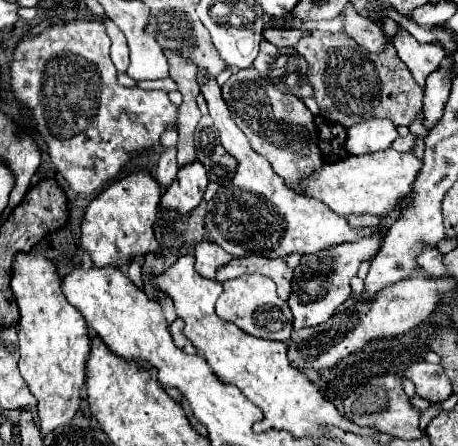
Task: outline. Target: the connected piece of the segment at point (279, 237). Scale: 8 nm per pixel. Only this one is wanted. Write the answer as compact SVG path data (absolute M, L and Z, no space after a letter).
M200 81L200 91L206 97L210 117L214 119L214 125L220 131L222 147L238 161L236 175L230 183L230 187L222 193L216 193L214 199L208 201L208 215L206 215L206 227L212 235L212 241L218 243L224 251L228 251L234 257L246 257L246 255L262 255L262 257L288 257L290 253L318 253L328 247L336 247L342 243L350 243L358 237L372 237L374 233L382 231L384 227L366 227L358 233L358 229L352 229L348 221L340 215L336 215L332 209L328 209L324 203L320 203L314 197L302 195L288 187L270 167L270 163L258 155L246 135L236 127L216 81Z

